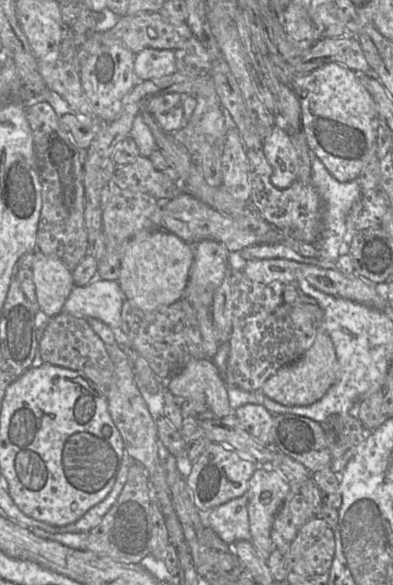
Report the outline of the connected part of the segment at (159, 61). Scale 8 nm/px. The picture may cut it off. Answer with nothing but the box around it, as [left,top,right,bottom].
[134,48,177,82]

